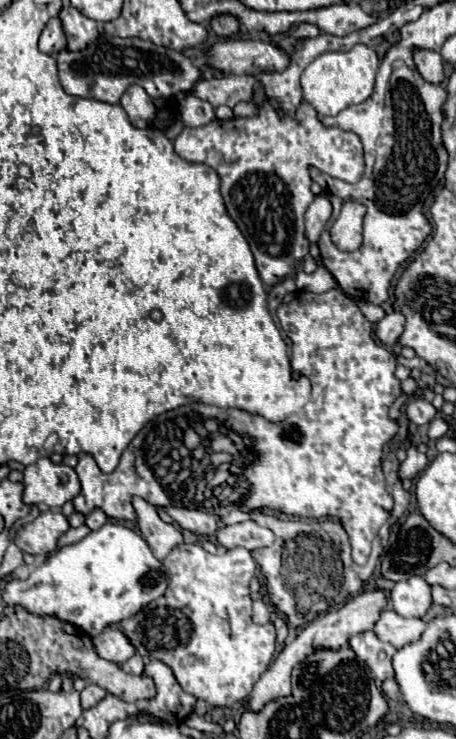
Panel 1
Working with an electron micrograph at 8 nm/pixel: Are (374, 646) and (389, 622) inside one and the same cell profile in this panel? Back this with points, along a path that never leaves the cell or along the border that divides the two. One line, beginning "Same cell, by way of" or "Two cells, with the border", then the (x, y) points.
Two cells, with the border (373, 629), (375, 631), (375, 634), (377, 634), (377, 636), (379, 636), (381, 640), (387, 641), (389, 644), (392, 644), (395, 648), (398, 649)

